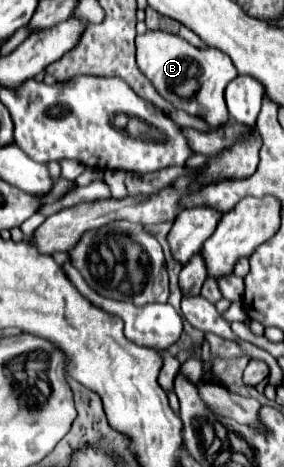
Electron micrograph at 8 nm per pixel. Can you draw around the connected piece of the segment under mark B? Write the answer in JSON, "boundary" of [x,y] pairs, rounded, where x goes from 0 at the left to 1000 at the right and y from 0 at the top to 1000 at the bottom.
{"boundary":[[[514,66],[479,79],[479,126],[493,152],[613,229],[648,233],[669,246],[697,246],[739,268],[782,268],[803,259],[789,191],[838,165],[838,152],[817,126],[803,126],[775,105],[683,101],[634,75],[606,75],[592,66]]]}

